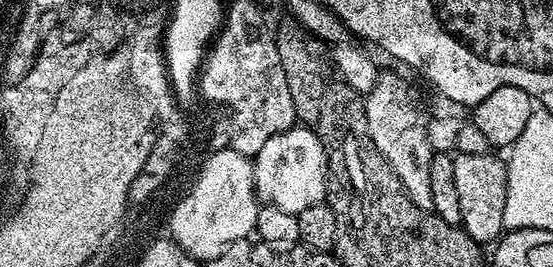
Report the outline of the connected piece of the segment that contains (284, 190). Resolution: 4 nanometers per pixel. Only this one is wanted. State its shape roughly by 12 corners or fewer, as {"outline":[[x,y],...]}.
{"outline":[[311,129],[267,139],[253,188],[288,213],[327,197],[329,154]]}

